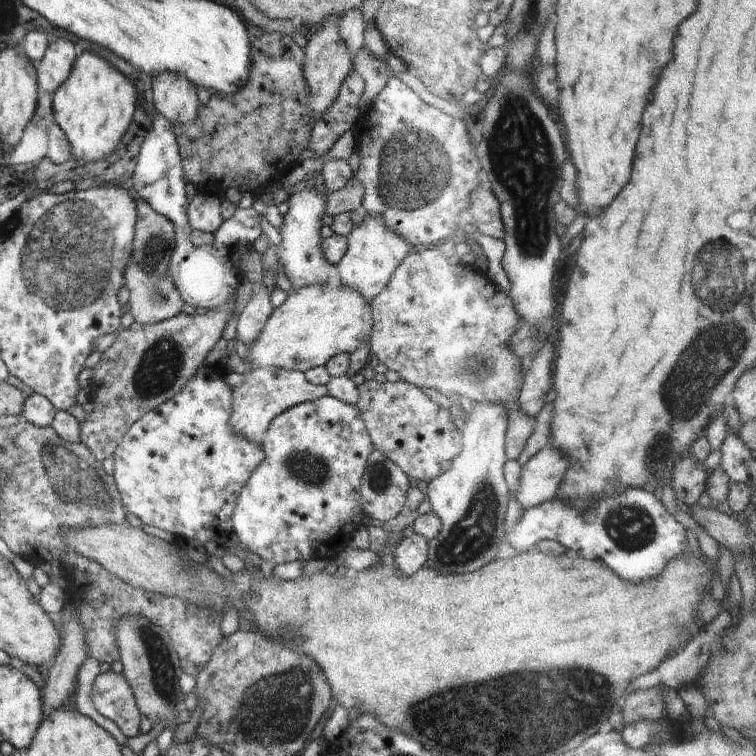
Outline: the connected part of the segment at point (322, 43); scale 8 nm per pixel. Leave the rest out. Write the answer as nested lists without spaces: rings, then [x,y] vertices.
[[[340,17],[326,18],[321,28],[313,34],[305,45],[305,62],[303,74],[308,88],[310,88],[310,110],[315,119],[319,118],[328,110],[336,97],[348,74],[354,72],[353,57],[346,43],[342,40],[338,28],[340,28]]]

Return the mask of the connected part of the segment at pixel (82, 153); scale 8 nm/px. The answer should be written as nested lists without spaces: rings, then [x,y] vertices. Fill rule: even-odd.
[[[94,52],[77,56],[69,80],[53,98],[54,118],[70,142],[72,157],[88,164],[108,156],[132,122],[136,97],[137,91],[130,78],[106,62],[106,58]]]

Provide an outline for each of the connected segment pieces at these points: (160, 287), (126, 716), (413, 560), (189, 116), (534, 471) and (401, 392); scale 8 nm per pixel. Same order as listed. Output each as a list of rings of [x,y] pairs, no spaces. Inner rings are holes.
[[[130,257],[124,278],[130,290],[128,308],[135,322],[146,325],[164,322],[182,312],[184,302],[168,274],[165,278],[156,278]]]
[[[109,670],[98,674],[92,685],[92,702],[94,708],[104,718],[114,722],[126,738],[132,738],[139,734],[139,724],[140,720],[142,720],[140,717],[141,714],[136,706],[135,696],[133,695],[131,686],[122,673]]]
[[[414,533],[401,539],[389,560],[397,565],[404,576],[412,576],[426,565],[428,549],[426,538]]]
[[[162,72],[153,76],[153,100],[158,113],[173,125],[194,122],[199,109],[196,86],[178,74]]]
[[[546,446],[521,466],[520,490],[513,492],[524,508],[542,504],[556,497],[568,468],[568,454]]]
[[[393,376],[384,384],[365,381],[357,389],[357,407],[373,446],[397,464],[408,478],[429,483],[450,468],[450,462],[462,450],[462,436],[448,409],[432,401],[425,390]]]

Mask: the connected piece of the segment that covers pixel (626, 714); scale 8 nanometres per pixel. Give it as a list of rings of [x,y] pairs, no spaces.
[[[660,686],[638,689],[626,695],[622,702],[622,720],[632,724],[638,720],[662,719],[666,713],[666,702]]]

